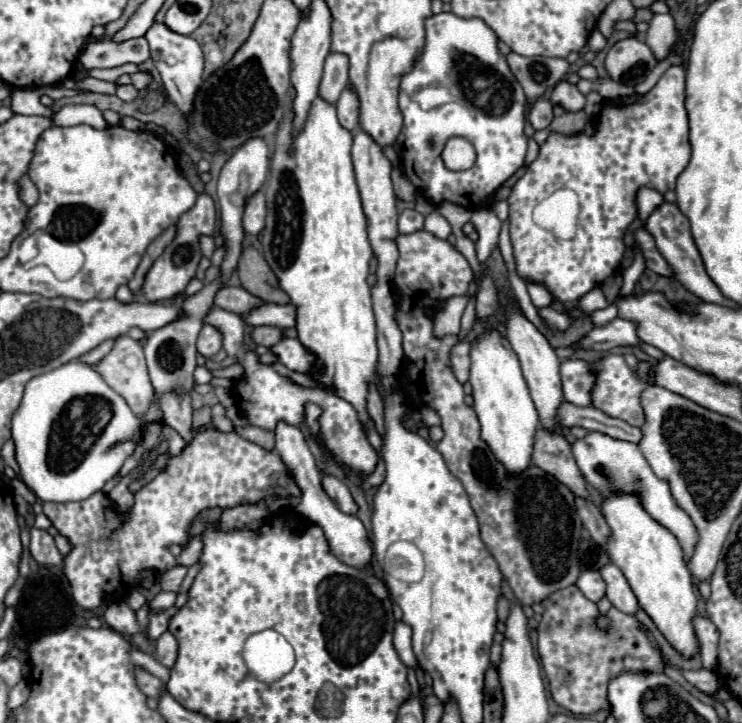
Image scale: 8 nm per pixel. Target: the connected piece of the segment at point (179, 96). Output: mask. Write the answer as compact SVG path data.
M164 23L152 25L144 37L150 43L152 61L154 61L156 69L164 81L168 97L178 105L178 109L182 113L188 113L192 109L194 95L196 95L200 81L202 81L202 49L200 49L200 43L194 41L192 37L172 33Z

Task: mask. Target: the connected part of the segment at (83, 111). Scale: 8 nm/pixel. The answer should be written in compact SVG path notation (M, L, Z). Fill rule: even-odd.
M66 105L52 115L52 121L60 127L90 125L92 129L98 129L98 131L106 129L102 111L98 111L94 105Z

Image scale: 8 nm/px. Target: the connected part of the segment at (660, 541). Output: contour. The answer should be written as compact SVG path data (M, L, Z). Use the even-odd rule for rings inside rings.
M636 495L606 497L602 513L612 529L612 537L606 543L608 557L624 573L640 607L650 615L658 631L684 659L696 657L700 653L700 641L696 637L692 619L696 617L698 597L694 593L692 573L682 559L682 547L678 539L644 511Z

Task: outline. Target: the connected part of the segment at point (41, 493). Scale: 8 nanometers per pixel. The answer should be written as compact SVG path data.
M80 361L60 365L58 369L52 369L28 381L20 407L12 417L12 439L16 445L16 463L20 467L20 477L40 501L84 501L96 491L102 491L102 487L134 453L134 435L140 425L142 421L132 413L126 399L112 391L112 387L108 387L108 383L100 379L98 371Z

